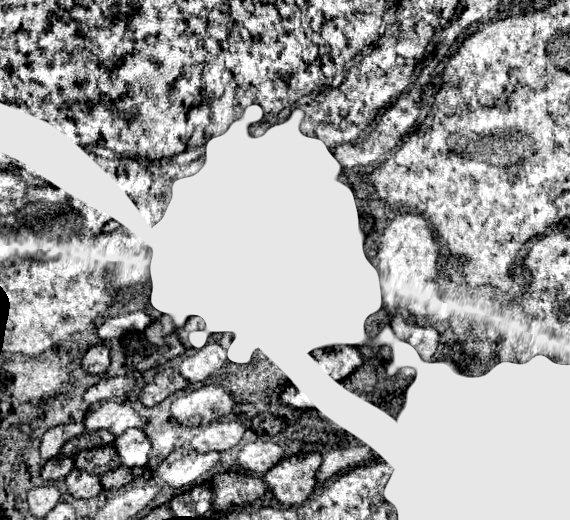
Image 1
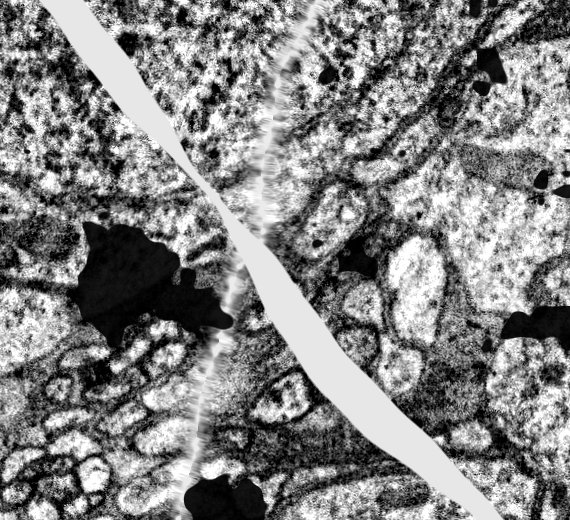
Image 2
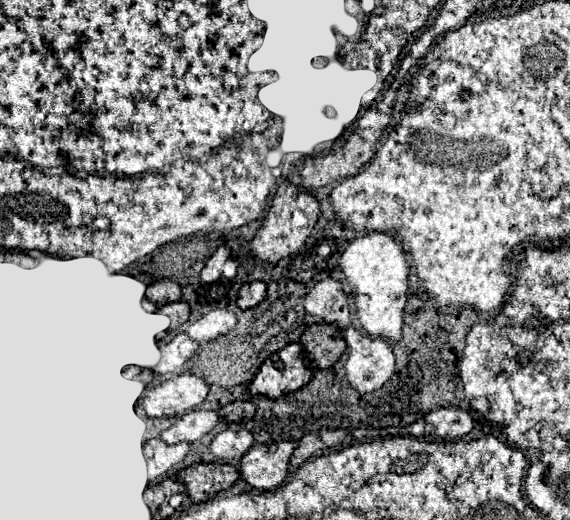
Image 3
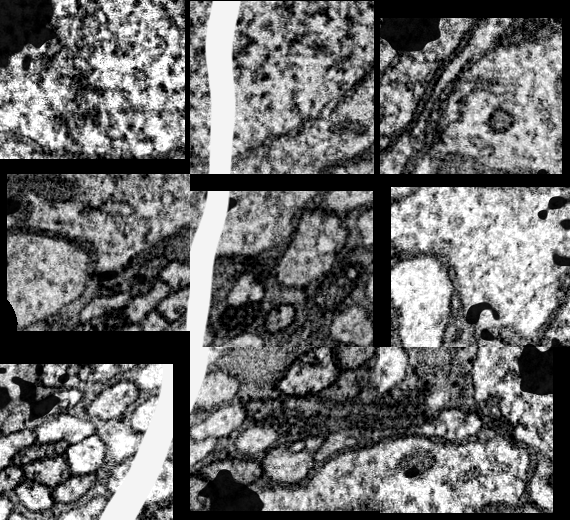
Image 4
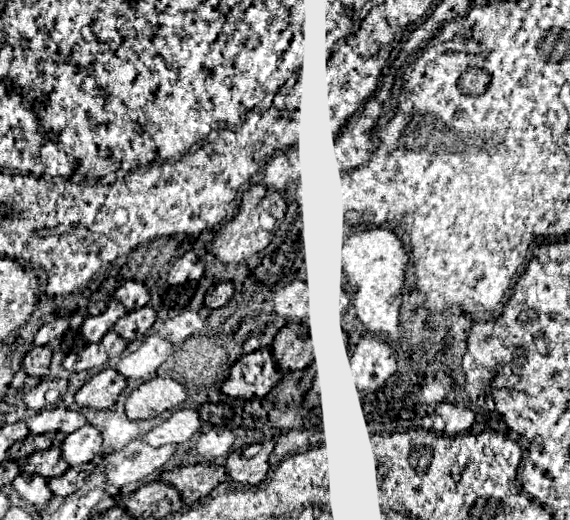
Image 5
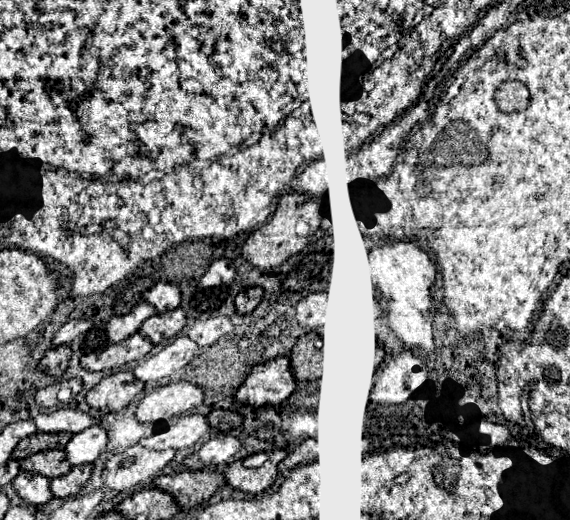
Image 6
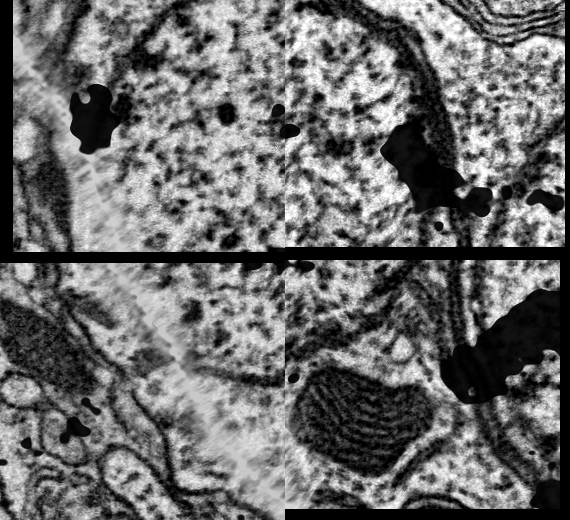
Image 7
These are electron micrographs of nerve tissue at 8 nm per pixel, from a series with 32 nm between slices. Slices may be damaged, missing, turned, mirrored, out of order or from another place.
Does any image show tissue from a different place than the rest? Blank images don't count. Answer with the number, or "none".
7

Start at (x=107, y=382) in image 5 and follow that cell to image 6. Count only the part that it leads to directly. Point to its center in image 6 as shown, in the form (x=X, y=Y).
(x=114, y=392)

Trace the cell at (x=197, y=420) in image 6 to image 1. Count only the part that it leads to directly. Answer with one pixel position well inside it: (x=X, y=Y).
(x=219, y=437)

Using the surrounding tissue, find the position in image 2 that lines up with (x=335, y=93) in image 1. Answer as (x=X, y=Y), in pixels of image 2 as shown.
(x=355, y=110)

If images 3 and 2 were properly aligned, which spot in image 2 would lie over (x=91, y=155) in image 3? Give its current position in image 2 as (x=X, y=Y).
(x=104, y=182)

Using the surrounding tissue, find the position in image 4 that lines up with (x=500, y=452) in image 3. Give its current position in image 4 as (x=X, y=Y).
(x=507, y=452)

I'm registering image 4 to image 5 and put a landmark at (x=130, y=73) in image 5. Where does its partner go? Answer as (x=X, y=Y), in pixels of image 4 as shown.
(x=169, y=55)

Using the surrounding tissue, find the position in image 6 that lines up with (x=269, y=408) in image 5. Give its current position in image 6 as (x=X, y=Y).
(x=286, y=415)

